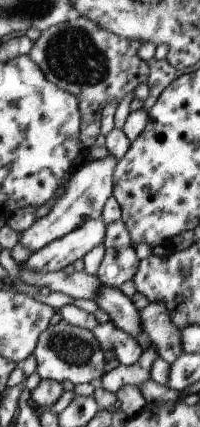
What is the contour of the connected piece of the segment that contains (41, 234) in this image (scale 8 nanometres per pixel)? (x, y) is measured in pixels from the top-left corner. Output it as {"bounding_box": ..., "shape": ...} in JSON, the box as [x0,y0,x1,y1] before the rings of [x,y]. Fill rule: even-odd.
{"bounding_box":[19,155,118,255],"shape":[[[109,155],[102,160],[95,159],[94,162],[77,168],[68,181],[62,198],[54,202],[52,210],[46,216],[37,218],[30,228],[22,231],[19,242],[30,252],[30,255],[53,240],[84,226],[84,222],[101,218],[105,202],[113,195],[114,168],[118,161],[118,158]]]}

